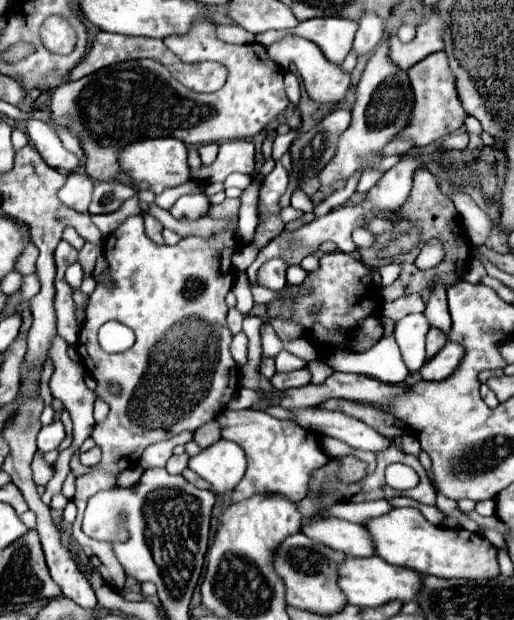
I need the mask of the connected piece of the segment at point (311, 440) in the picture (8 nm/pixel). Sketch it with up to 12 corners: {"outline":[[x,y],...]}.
{"outline":[[221,411],[249,463],[231,503],[301,501],[331,461],[321,435],[263,411]]}

